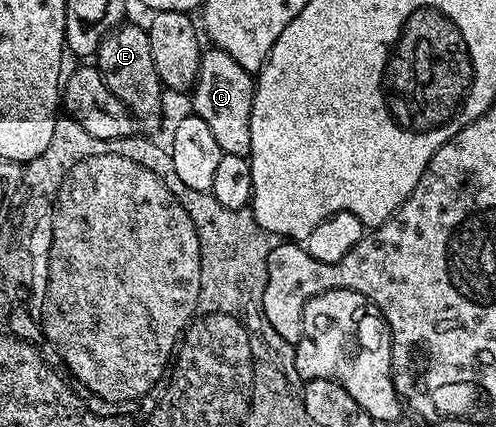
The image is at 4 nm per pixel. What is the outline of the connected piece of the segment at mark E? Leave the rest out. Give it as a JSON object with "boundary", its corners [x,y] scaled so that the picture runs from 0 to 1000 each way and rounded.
{"boundary":[[[244,56],[222,73],[202,98],[190,129],[192,152],[214,187],[222,215],[238,225],[274,269],[276,279],[315,276],[331,239],[335,204],[323,190],[319,159],[310,150],[310,122],[302,112],[296,68],[286,59]]]}

